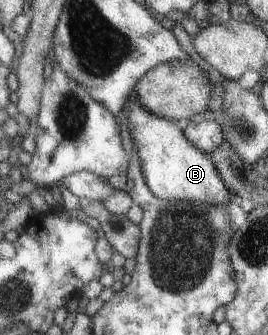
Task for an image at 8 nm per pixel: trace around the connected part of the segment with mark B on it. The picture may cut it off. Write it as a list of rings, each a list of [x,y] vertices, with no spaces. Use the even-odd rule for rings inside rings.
[[[133,96],[126,105],[127,122],[134,145],[140,154],[142,169],[153,194],[165,200],[196,202],[207,206],[229,205],[229,189],[223,182],[211,154],[195,148],[181,123],[155,116]]]

